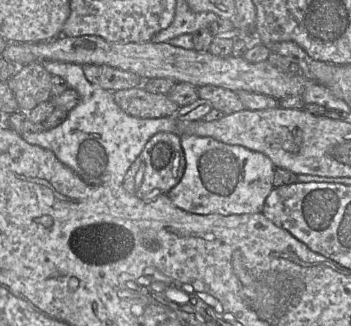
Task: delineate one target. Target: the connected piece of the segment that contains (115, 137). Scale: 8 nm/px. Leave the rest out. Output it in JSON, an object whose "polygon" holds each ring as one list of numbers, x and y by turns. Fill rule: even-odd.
{"polygon":[[46,61,42,63,52,75,66,81,69,89,79,95,79,103,58,127,38,133,21,133,29,144,52,151,84,182,92,186,122,185,125,176,145,145,159,132,177,133,176,117,141,119,125,113,114,100,114,93,90,83,82,66,73,63]]}

